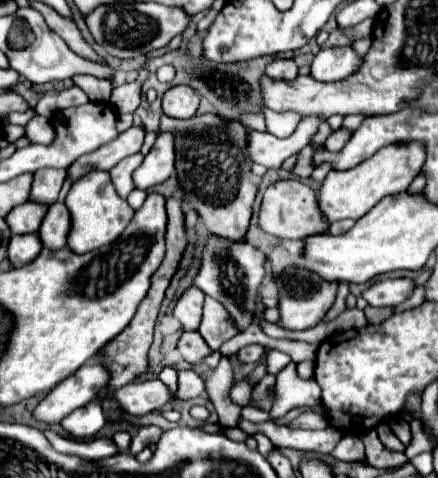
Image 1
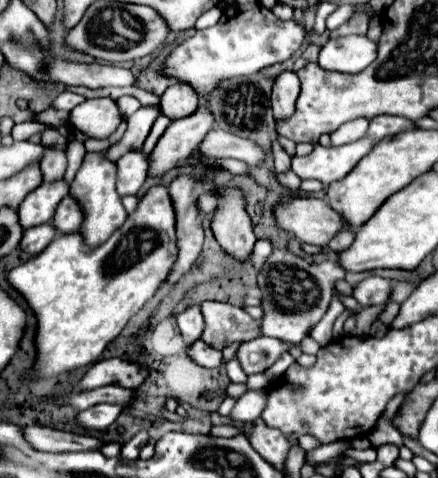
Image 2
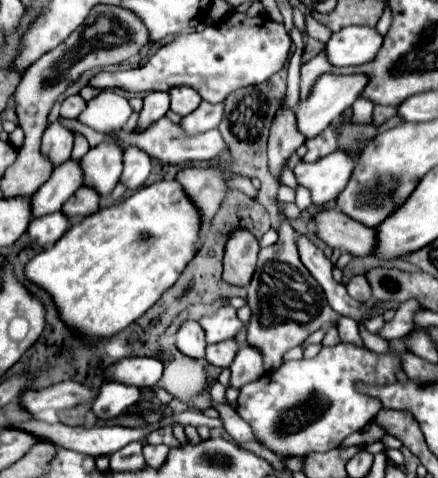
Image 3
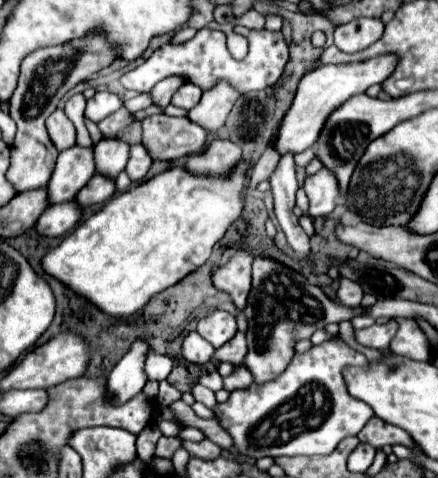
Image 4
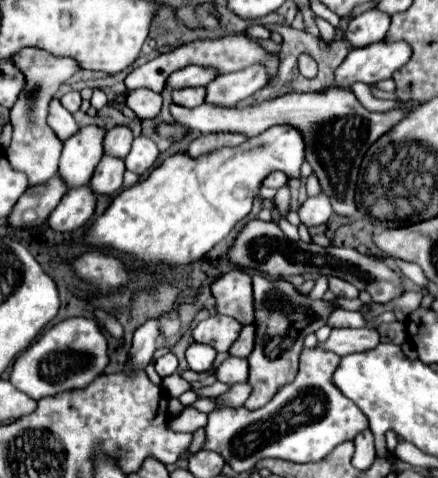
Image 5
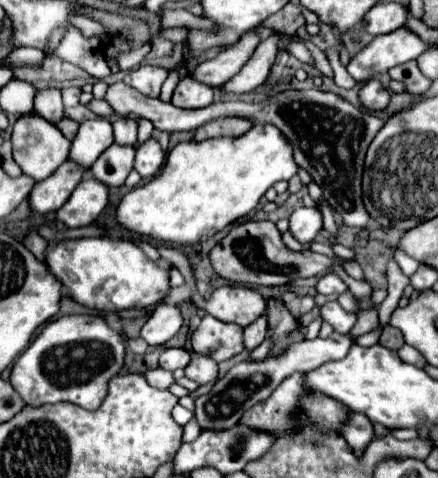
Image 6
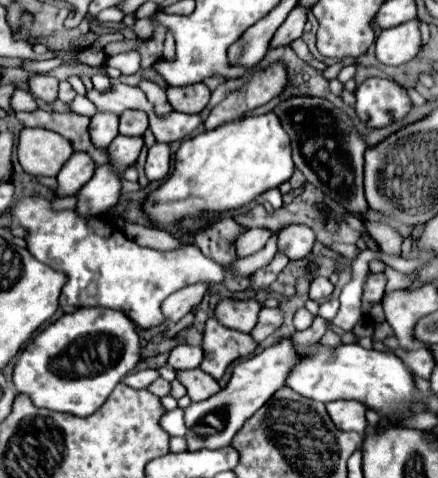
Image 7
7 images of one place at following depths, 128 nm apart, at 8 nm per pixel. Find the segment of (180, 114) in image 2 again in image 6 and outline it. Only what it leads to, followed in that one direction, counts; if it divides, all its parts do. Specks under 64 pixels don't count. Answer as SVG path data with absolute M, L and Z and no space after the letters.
M186 76L178 82L174 94L172 94L172 104L178 108L204 108L212 104L212 88L194 80L192 76Z

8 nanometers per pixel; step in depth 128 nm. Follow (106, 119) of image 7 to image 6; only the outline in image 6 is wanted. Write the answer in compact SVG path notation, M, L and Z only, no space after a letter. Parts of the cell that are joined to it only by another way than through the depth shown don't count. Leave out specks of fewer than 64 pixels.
M86 120L80 124L76 140L72 142L70 160L76 160L84 168L90 168L94 160L114 142L112 122L110 120Z

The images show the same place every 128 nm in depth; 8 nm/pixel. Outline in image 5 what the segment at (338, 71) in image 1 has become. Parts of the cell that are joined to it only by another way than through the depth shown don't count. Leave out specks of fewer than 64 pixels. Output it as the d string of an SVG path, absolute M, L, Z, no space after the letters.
M374 8L374 10L362 12L362 16L356 16L350 20L346 38L350 40L350 44L354 48L362 48L362 46L384 40L388 28L390 28L390 14Z

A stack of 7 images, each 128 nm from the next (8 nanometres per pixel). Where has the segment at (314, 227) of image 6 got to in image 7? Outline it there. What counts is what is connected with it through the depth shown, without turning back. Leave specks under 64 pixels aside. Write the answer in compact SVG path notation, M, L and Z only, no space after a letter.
M284 226L278 234L278 252L286 254L288 260L302 260L312 252L314 240L314 232L308 226Z

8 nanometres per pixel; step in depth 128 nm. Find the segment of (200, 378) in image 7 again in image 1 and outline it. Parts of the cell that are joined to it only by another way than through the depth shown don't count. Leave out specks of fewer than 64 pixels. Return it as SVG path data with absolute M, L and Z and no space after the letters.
M196 286L188 288L178 300L174 308L174 316L182 322L184 330L196 330L200 326L202 302L204 302L204 292L200 292Z

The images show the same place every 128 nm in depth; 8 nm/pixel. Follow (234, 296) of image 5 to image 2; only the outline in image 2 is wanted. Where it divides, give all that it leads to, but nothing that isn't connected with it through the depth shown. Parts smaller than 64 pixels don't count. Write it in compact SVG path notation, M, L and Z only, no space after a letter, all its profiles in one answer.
M220 188L212 230L222 250L230 258L244 262L252 256L256 236L252 232L252 222L244 210L244 198L240 188Z

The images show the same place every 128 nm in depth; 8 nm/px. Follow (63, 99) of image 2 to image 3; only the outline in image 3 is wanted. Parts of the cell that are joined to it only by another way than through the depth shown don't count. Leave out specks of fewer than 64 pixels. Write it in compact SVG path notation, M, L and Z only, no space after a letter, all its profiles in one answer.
M68 96L64 102L62 102L62 110L60 110L60 116L62 118L68 118L68 120L78 120L80 112L86 108L86 102L82 100L82 96Z

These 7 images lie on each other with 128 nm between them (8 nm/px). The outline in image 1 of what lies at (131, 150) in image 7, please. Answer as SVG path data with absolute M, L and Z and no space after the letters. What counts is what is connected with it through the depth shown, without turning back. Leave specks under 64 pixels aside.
M54 202L46 214L46 220L38 230L42 244L50 250L60 250L68 242L68 232L70 232L70 212L66 204Z

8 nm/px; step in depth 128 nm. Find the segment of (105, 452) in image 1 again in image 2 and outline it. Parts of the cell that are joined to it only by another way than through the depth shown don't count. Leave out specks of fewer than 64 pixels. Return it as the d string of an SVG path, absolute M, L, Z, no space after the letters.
M26 426L22 428L24 440L40 452L82 452L82 450L96 450L102 442L84 436L84 434L72 434L62 432L46 426Z

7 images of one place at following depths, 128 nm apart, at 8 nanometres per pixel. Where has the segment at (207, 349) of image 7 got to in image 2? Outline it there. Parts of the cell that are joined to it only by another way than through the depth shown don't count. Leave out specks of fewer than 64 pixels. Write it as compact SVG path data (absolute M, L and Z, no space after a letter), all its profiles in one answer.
M204 302L202 316L206 322L202 340L216 350L230 342L246 342L260 336L260 320L250 318L242 308L226 302Z

